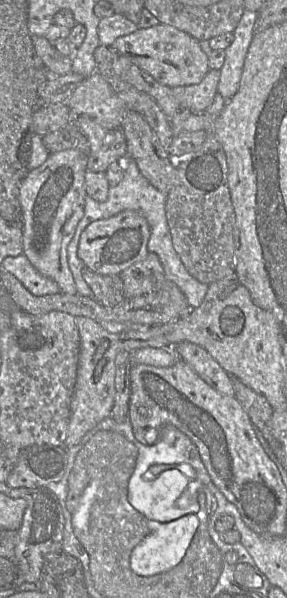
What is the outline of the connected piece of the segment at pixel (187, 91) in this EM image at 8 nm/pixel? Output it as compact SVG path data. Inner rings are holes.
M210 69L198 84L173 87L172 91L183 110L204 112L218 92L220 70Z

